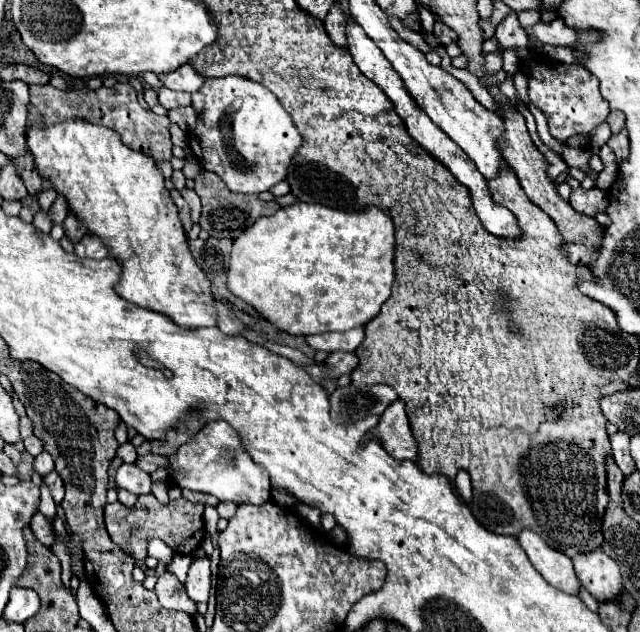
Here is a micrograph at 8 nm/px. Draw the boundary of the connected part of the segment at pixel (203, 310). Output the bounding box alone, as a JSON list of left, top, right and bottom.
[27,120,217,328]

